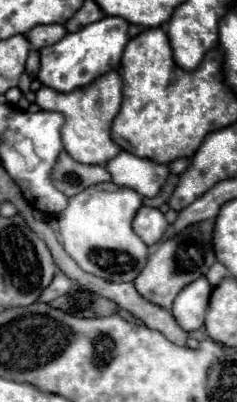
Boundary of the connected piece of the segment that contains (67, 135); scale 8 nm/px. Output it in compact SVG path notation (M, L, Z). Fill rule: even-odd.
M108 71L98 77L90 87L78 87L70 93L60 93L48 85L36 91L36 105L44 111L58 111L64 115L66 123L62 127L62 143L72 159L86 165L104 165L120 153L120 147L110 139L110 125L114 115L120 111L122 103L122 79L118 71Z

